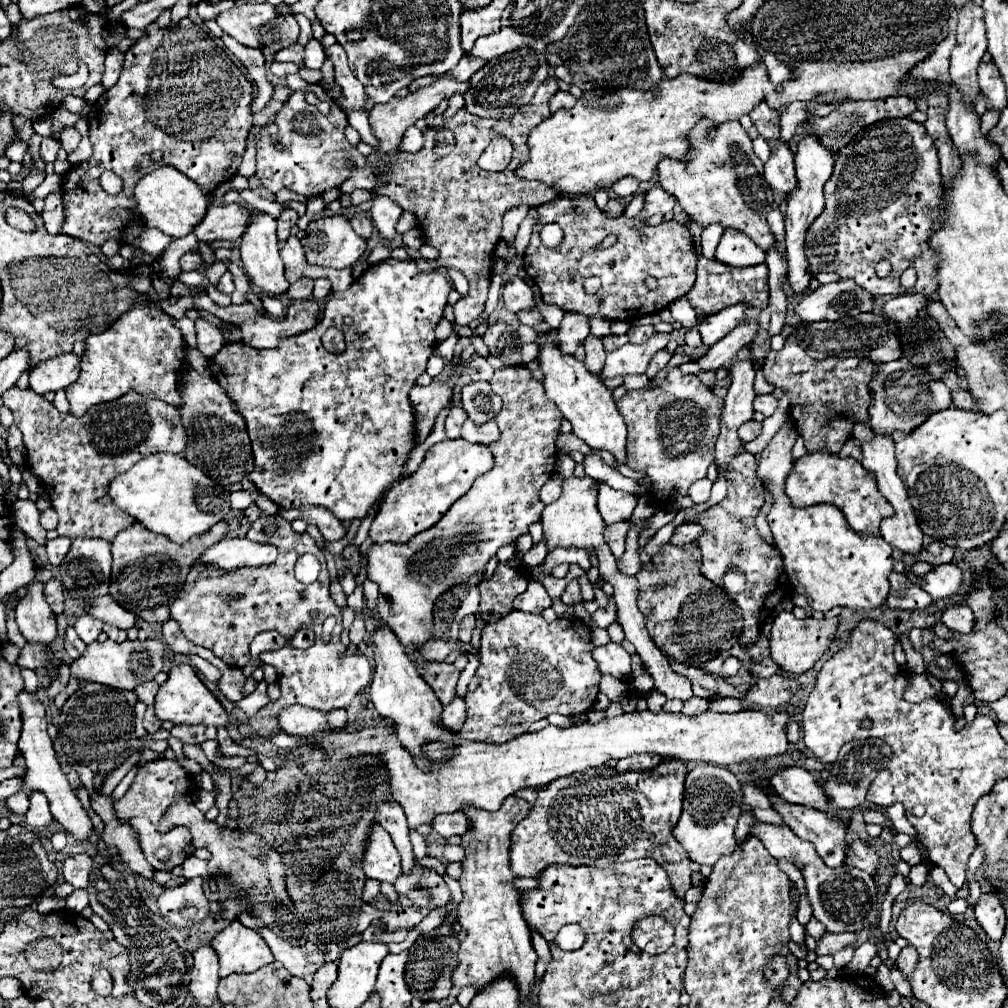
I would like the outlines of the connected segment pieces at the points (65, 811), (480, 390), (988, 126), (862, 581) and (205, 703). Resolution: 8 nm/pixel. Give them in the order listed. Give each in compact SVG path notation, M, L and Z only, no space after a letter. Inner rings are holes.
M22 692L18 696L18 702L20 702L20 708L22 708L22 736L20 736L18 748L24 754L26 764L28 764L28 774L24 778L24 790L32 788L32 790L40 790L42 794L46 794L54 820L60 822L64 826L64 830L70 832L76 838L76 842L84 842L92 834L92 822L90 822L86 810L82 808L80 800L76 798L72 786L68 784L66 774L62 772L62 768L58 764L58 758L54 754L54 748L52 748L52 740L46 732L44 706L36 696L30 696L28 692Z
M478 380L462 388L462 408L466 410L470 420L474 420L476 424L484 424L496 418L502 408L502 400L498 394L492 392L488 382Z
M990 110L982 116L982 126L980 128L982 128L984 136L988 136L988 132L996 126L996 120L1000 120L1000 112L994 112L994 110Z
M776 432L776 436L770 440L770 444L762 450L762 454L758 458L758 478L766 482L766 488L774 496L774 504L768 514L768 524L774 534L774 540L778 544L778 550L784 558L784 568L788 572L792 591L795 594L804 594L808 604L820 612L828 612L834 606L846 606L852 610L878 608L882 602L886 602L888 592L890 592L888 574L892 572L892 546L888 546L888 542L884 542L882 536L856 534L848 526L848 522L844 520L844 514L836 506L822 504L822 506L794 508L790 504L790 500L784 494L784 480L794 466L792 446L794 446L796 438L798 438L798 432Z
M174 666L168 674L168 682L160 686L156 696L156 716L160 720L170 720L174 724L204 724L204 726L224 726L228 722L226 710L212 696L212 692L200 682L192 666Z

